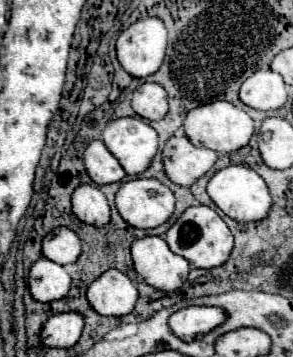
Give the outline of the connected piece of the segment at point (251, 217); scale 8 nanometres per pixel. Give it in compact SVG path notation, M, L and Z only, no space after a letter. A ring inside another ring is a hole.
M228 166L218 170L210 182L208 182L208 196L212 198L212 202L230 218L238 220L238 222L254 222L254 220L262 220L272 204L270 192L266 182L248 166Z

